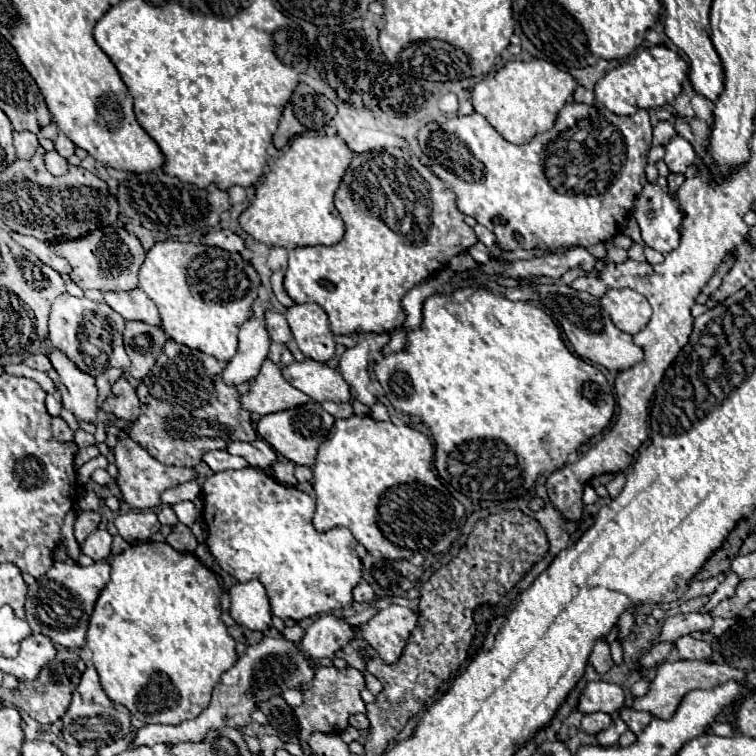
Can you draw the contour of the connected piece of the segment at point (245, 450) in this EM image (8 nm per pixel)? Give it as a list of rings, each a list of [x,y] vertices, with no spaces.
[[[256,440],[256,442],[230,442],[226,448],[230,454],[238,454],[242,456],[250,466],[254,468],[270,468],[278,462],[278,456],[274,452],[274,448],[264,442],[264,440]]]

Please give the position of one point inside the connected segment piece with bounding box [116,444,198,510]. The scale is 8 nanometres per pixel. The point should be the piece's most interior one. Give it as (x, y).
(141, 479)

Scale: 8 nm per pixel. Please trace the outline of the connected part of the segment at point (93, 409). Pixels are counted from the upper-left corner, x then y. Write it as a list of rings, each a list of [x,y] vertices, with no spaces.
[[[54,350],[50,354],[50,362],[56,368],[60,376],[60,394],[62,404],[66,410],[70,410],[80,422],[92,422],[96,424],[98,418],[98,388],[94,384],[94,378],[78,370],[60,350]]]

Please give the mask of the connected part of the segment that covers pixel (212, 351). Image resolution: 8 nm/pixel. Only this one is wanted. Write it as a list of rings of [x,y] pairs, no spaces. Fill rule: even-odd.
[[[178,240],[156,242],[146,254],[138,278],[140,288],[156,302],[162,316],[162,328],[172,340],[188,348],[206,352],[224,362],[228,362],[236,354],[238,330],[252,316],[252,302],[256,300],[260,286],[258,272],[238,252],[226,252],[216,246],[178,242]]]

